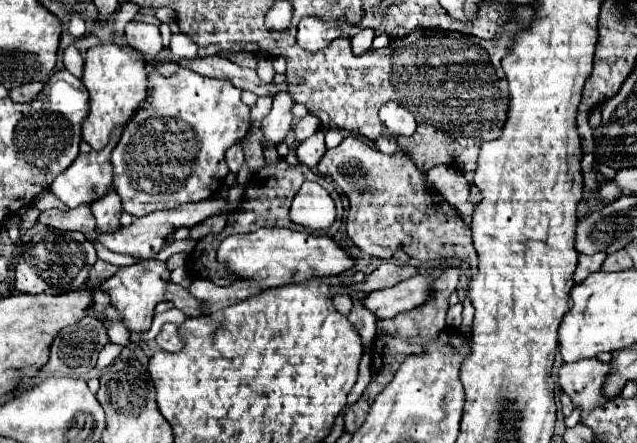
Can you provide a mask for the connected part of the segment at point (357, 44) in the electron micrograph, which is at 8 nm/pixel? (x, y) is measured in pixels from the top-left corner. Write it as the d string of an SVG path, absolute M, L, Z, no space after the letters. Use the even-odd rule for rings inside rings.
M359 28L359 32L351 38L351 46L357 54L361 54L363 50L371 48L371 42L375 38L375 30L373 28Z

